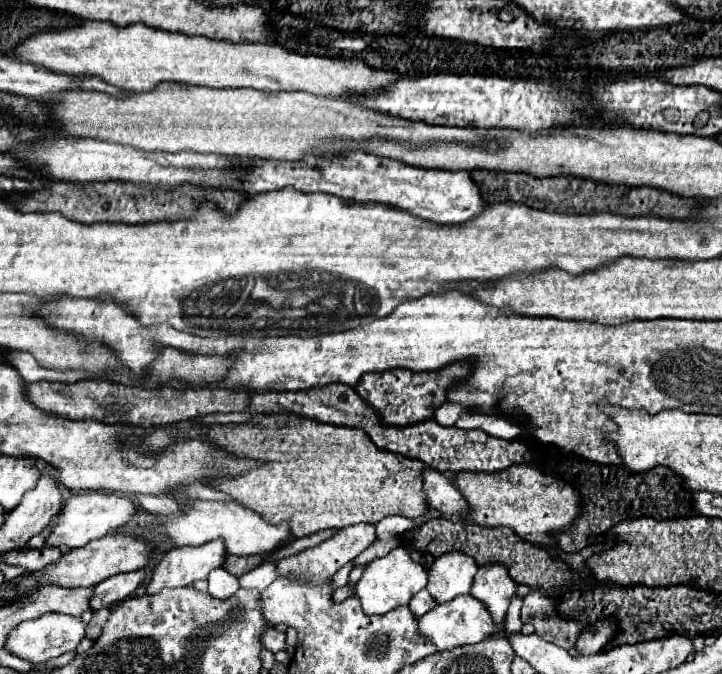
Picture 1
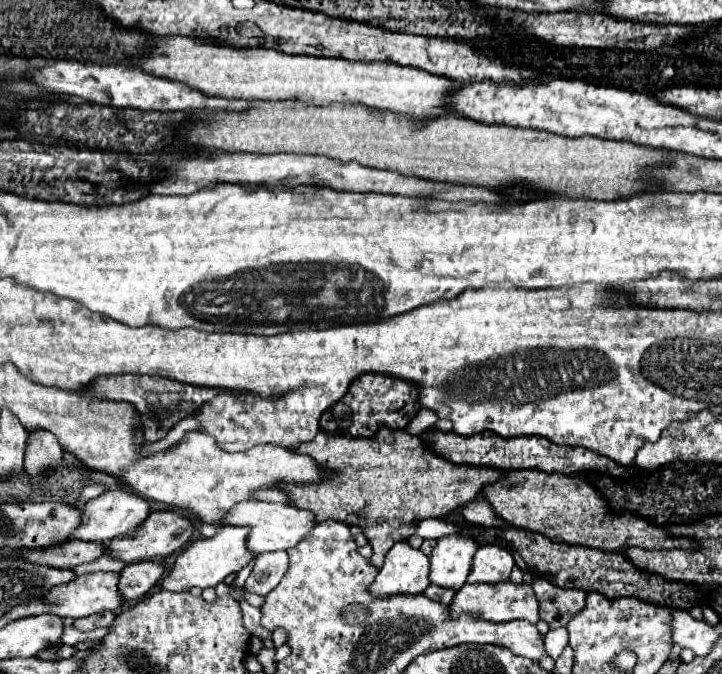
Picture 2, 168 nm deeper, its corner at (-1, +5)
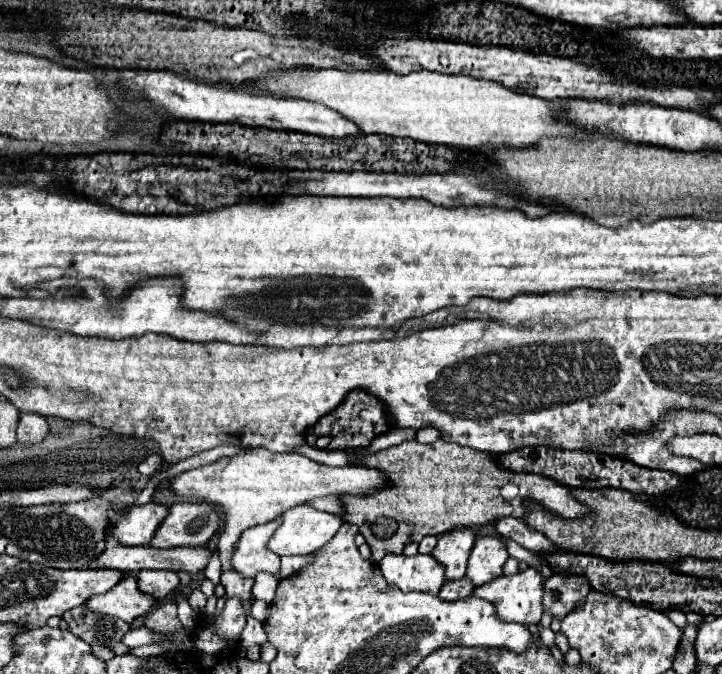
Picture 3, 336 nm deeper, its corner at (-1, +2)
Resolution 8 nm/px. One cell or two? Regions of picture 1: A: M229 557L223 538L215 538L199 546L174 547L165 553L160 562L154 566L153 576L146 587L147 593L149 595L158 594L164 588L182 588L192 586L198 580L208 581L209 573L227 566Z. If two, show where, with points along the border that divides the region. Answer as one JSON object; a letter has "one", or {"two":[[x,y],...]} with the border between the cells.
{"A":"one"}

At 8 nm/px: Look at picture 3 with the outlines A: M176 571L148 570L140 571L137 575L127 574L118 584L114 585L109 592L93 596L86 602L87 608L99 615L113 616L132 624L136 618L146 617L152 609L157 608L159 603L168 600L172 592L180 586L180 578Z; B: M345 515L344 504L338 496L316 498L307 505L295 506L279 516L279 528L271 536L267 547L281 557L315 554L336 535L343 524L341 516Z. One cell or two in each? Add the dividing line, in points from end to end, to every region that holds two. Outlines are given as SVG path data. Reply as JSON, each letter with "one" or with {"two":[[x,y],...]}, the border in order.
{"A":{"two":[[137,575],[137,587],[159,602]]},"B":{"two":[[308,504],[324,510],[340,517]]}}

